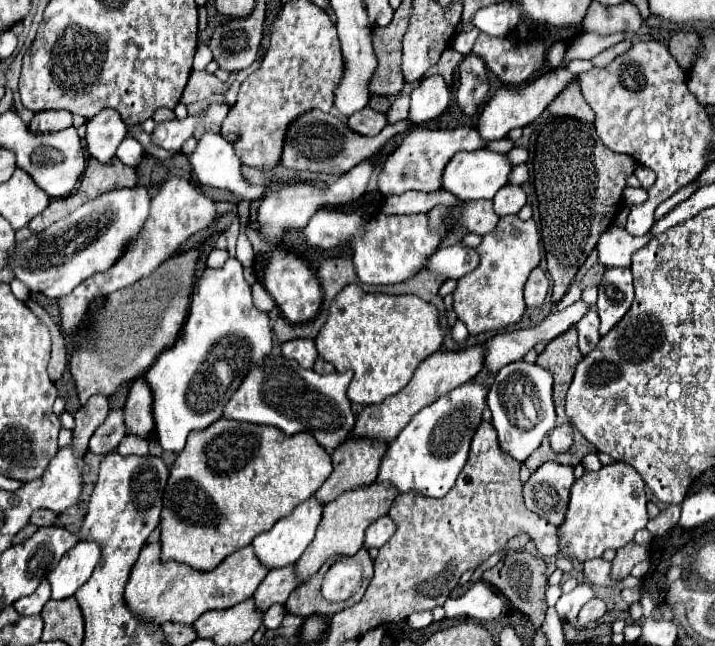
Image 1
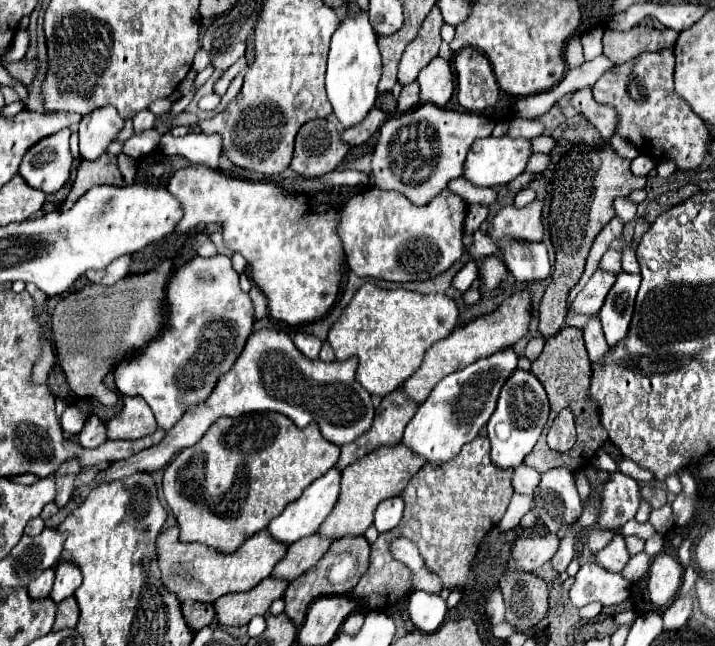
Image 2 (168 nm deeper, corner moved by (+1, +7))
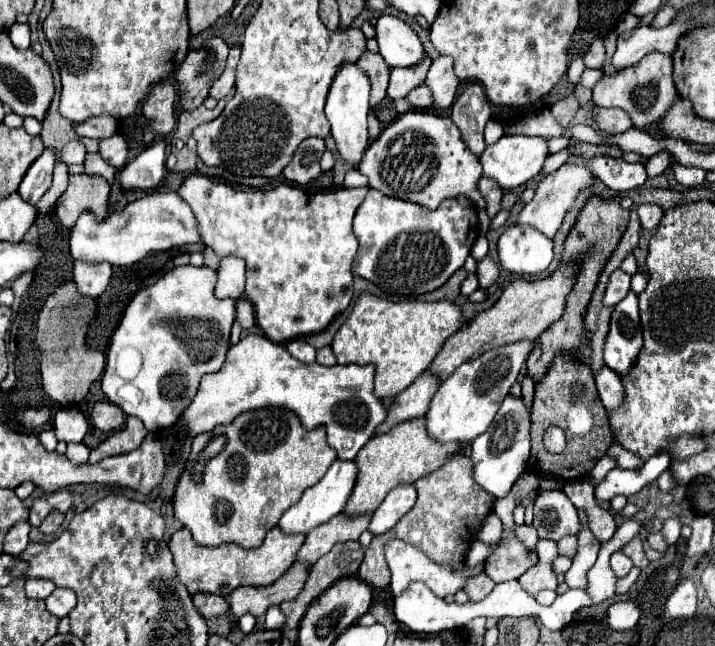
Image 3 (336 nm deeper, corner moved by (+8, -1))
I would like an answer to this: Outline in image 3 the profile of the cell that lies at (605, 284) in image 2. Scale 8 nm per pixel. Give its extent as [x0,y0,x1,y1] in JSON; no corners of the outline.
[603,270,631,306]

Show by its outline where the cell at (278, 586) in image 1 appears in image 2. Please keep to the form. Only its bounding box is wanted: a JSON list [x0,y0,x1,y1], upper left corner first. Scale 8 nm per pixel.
[272,534,332,582]

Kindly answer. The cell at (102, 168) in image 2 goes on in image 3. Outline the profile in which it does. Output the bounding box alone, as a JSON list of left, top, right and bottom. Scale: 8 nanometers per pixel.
[55,176,109,228]

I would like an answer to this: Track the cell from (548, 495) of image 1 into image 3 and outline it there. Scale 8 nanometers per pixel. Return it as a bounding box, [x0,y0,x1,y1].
[533,490,581,540]

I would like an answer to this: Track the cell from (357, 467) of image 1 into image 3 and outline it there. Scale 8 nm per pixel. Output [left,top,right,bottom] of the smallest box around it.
[377,370,441,434]

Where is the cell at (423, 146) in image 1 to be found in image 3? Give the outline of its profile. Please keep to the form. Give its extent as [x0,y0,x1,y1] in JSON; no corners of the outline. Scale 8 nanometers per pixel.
[359,112,485,210]

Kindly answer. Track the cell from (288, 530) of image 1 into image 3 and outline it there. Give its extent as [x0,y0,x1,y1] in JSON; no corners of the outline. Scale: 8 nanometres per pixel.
[279,460,357,534]

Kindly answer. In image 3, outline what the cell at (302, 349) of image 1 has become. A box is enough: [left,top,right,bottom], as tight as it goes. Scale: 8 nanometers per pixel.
[287,340,315,362]

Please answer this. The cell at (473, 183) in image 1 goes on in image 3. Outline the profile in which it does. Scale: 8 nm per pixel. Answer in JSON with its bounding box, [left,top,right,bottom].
[479,134,549,190]

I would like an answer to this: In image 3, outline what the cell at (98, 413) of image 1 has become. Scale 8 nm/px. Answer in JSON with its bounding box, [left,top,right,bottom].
[39,512,63,536]

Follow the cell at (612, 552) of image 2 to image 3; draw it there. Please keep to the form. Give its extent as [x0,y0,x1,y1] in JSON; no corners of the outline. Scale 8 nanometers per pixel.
[611,552,633,578]

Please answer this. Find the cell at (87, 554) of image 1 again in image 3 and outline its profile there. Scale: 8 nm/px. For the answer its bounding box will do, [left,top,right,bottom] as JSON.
[45,588,77,618]

